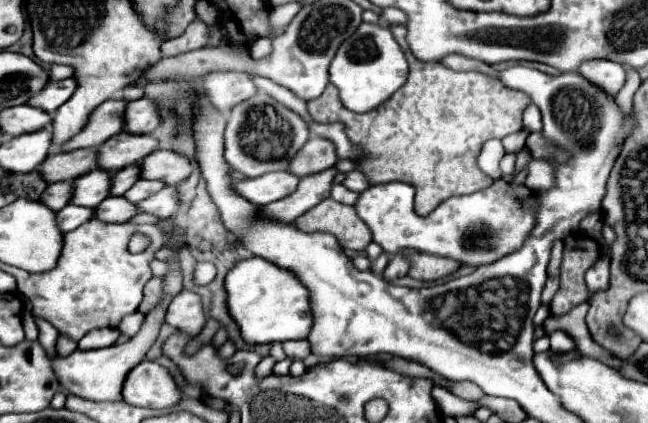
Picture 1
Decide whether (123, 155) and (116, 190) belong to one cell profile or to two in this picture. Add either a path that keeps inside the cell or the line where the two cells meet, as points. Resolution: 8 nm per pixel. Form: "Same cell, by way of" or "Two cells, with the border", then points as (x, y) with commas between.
Two cells, with the border (114, 173), (117, 173), (119, 170), (122, 170), (127, 166), (139, 164)

